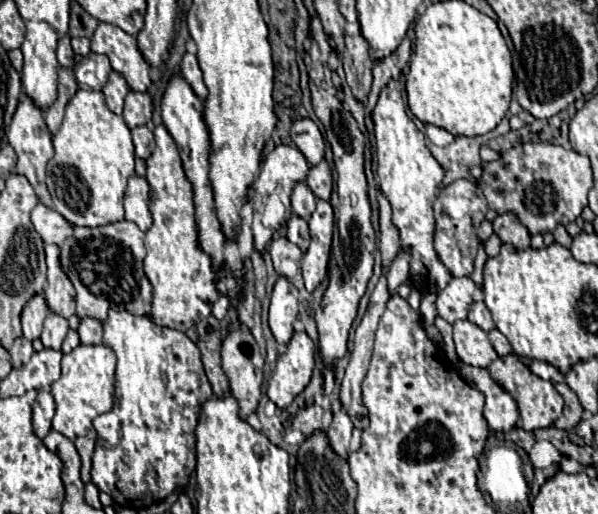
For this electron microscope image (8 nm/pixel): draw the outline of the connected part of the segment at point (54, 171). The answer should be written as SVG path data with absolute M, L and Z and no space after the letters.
M80 89L66 105L62 127L54 135L52 141L54 141L56 153L48 163L46 183L54 199L56 211L68 223L84 225L84 227L100 227L100 225L122 221L124 219L124 207L122 207L124 191L126 191L128 179L134 175L134 145L132 145L130 129L126 127L124 119L106 107L104 93L92 91L92 89L90 91Z

